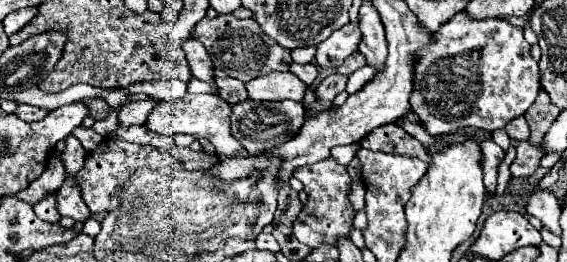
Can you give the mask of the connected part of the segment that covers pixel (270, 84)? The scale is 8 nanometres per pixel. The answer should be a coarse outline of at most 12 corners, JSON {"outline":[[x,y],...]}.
{"outline":[[292,72],[246,82],[250,100],[302,102],[306,84]]}

